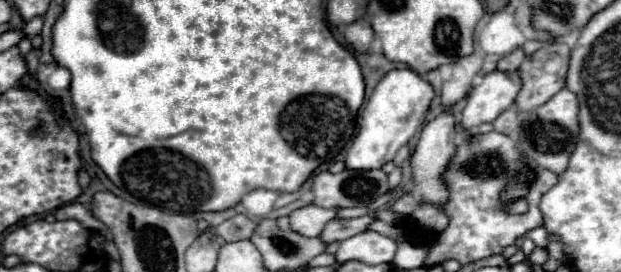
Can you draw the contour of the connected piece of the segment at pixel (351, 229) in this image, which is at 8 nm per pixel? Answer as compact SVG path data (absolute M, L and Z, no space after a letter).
M368 215L356 217L356 219L332 219L324 227L320 237L322 237L322 241L326 241L326 245L330 245L334 241L344 241L344 239L348 239L352 235L362 233L368 227L370 221L372 221L372 217L368 217Z

